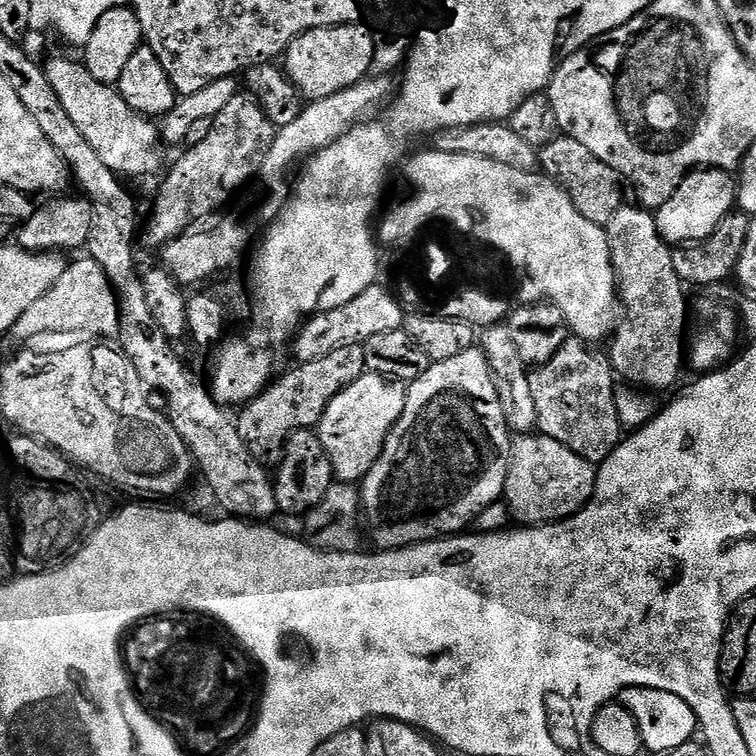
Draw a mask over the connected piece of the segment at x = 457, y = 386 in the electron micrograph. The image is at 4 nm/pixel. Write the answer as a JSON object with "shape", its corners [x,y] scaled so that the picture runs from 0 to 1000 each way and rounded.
{"shape":[[[631,458],[616,463],[616,468],[604,468],[601,474],[578,476],[552,503],[538,509],[537,537],[532,542],[532,553],[519,565],[517,574],[511,579],[505,601],[500,611],[489,622],[489,627],[479,636],[479,677],[484,684],[484,698],[492,702],[492,714],[503,728],[520,725],[541,725],[544,720],[561,720],[565,714],[579,714],[601,709],[615,702],[618,696],[628,694],[630,687],[644,671],[660,663],[667,653],[669,632],[679,606],[677,585],[680,573],[669,558],[669,548],[664,542],[664,532],[659,524],[656,507],[648,489],[646,471],[639,459]]]}

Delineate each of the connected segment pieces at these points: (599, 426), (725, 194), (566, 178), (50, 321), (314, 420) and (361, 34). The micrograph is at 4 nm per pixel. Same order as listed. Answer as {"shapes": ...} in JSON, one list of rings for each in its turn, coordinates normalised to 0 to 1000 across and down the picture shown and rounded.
{"shapes":[[[[757,444],[720,481],[710,483],[701,493],[701,516],[705,517],[706,537],[710,538],[710,567],[716,575],[733,579],[754,595],[759,595],[775,610],[792,614],[808,603],[825,574],[817,553],[815,529],[815,496],[803,467],[796,468],[776,451]]],[[[923,222],[910,229],[892,251],[892,262],[881,272],[866,276],[868,298],[884,324],[911,323],[933,317],[976,270],[976,243],[967,226],[955,222]]],[[[738,177],[726,190],[712,201],[712,217],[718,231],[728,234],[759,267],[759,272],[770,283],[770,288],[780,288],[780,294],[802,299],[817,278],[827,274],[823,235],[796,209],[786,209],[770,188],[753,180]]],[[[110,341],[111,344],[95,344],[90,354],[82,362],[82,368],[77,368],[77,373],[71,373],[71,378],[66,378],[66,384],[61,384],[61,389],[56,394],[50,394],[50,399],[45,399],[45,405],[40,405],[40,410],[34,410],[34,415],[29,415],[29,421],[24,421],[24,426],[19,426],[13,444],[21,448],[24,454],[32,455],[36,450],[48,450],[52,444],[58,444],[62,439],[112,439],[116,447],[153,447],[159,443],[159,401],[153,398],[153,385],[149,384],[147,373],[135,352],[130,352],[130,347],[124,347],[120,341]]],[[[459,455],[426,474],[405,476],[390,483],[381,493],[366,496],[360,507],[316,541],[311,552],[315,574],[325,585],[325,595],[351,616],[360,616],[372,607],[376,589],[397,566],[417,567],[437,532],[458,511],[484,495],[484,468],[479,455]]],[[[472,29],[448,32],[440,37],[417,37],[384,56],[373,75],[373,89],[403,134],[437,130],[437,124],[447,124],[468,114],[491,97],[497,49],[493,38],[487,38],[484,33]]]]}

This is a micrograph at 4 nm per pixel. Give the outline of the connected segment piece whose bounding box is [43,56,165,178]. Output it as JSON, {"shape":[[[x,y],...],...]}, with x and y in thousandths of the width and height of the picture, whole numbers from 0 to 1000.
{"shape":[[[74,74],[65,85],[57,86],[57,93],[87,151],[93,151],[103,172],[108,172],[119,193],[124,193],[134,206],[135,214],[140,214],[155,233],[201,233],[218,221],[218,197],[210,168],[197,155],[187,153],[167,140],[149,112],[130,108],[130,103],[124,103],[124,98],[119,98],[104,78],[89,79],[85,74]]]}

